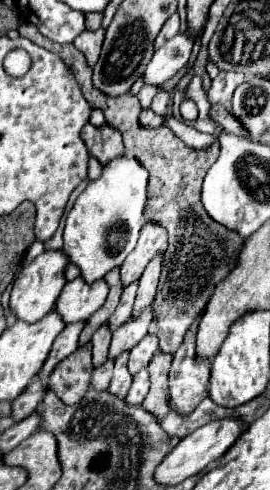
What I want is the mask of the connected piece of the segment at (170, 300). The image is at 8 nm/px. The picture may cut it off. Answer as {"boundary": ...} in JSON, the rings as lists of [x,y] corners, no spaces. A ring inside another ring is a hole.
{"boundary":[[[22,24],[18,28],[22,38],[28,38],[30,42],[58,54],[64,64],[74,72],[84,98],[92,108],[100,108],[106,116],[106,124],[116,128],[124,138],[124,148],[130,152],[132,158],[136,158],[150,174],[148,178],[148,198],[144,208],[144,218],[148,222],[154,222],[158,226],[164,226],[168,230],[170,242],[168,250],[164,254],[162,262],[162,274],[156,290],[156,298],[152,302],[154,320],[150,324],[150,334],[158,336],[160,340],[160,352],[174,354],[180,344],[184,342],[184,334],[188,328],[196,322],[196,318],[204,312],[206,304],[210,302],[216,286],[228,276],[228,272],[236,266],[238,254],[246,242],[246,238],[238,236],[236,232],[230,232],[222,224],[210,220],[206,214],[202,202],[200,202],[200,186],[208,172],[208,168],[218,158],[218,144],[214,144],[208,150],[194,150],[188,148],[170,128],[144,128],[138,122],[138,98],[132,94],[122,94],[118,98],[102,96],[92,86],[92,70],[86,66],[86,58],[80,50],[76,50],[72,44],[54,44],[52,40],[46,40],[34,28],[32,24]]]}

